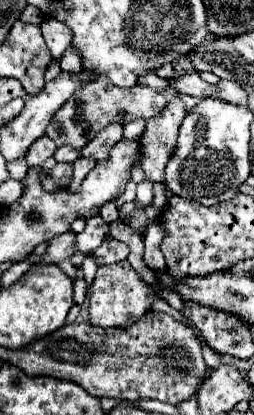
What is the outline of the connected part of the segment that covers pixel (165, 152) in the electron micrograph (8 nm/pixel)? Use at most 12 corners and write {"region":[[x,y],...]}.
{"region":[[173,99],[141,139],[145,177],[161,181],[185,107]]}

